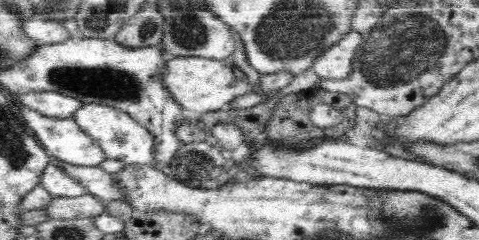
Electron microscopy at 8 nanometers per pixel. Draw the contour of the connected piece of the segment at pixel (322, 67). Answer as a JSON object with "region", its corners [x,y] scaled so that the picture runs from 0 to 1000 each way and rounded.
{"region":[[[733,129],[708,188],[687,204],[658,263],[658,304],[672,333],[720,338],[737,313],[741,229],[749,221],[764,142]]]}

